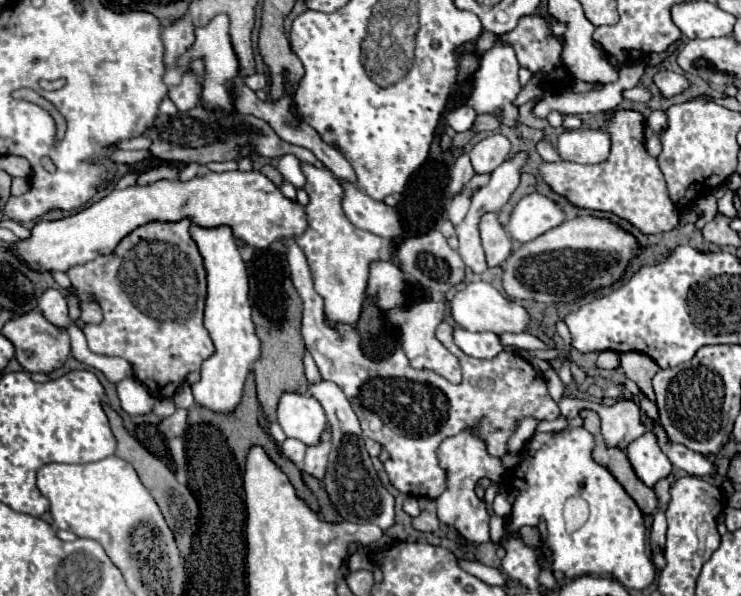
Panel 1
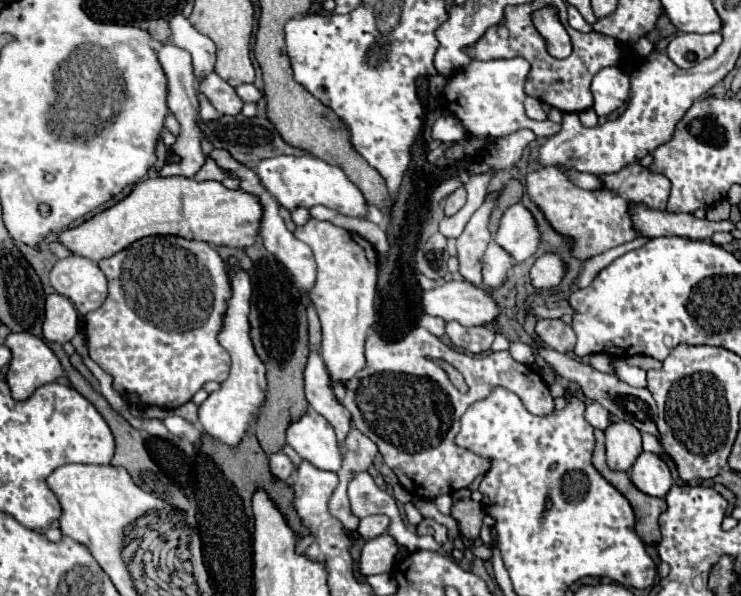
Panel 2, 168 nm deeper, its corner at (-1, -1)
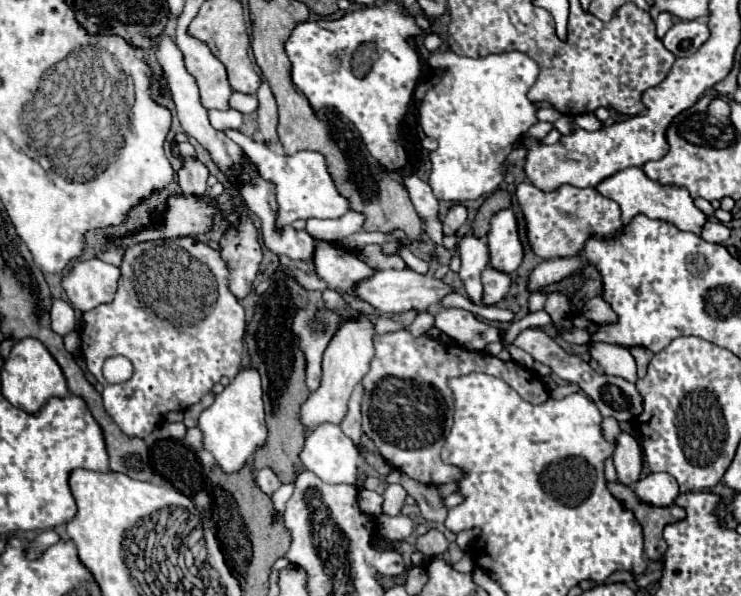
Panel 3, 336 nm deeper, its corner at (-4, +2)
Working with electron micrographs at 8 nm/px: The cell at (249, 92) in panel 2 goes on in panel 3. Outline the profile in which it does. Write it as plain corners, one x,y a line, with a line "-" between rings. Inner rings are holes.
233,92
231,94
231,100
229,100
231,108
243,112
243,114
249,114
249,112
255,112
257,110
257,96
255,94
239,94
239,92

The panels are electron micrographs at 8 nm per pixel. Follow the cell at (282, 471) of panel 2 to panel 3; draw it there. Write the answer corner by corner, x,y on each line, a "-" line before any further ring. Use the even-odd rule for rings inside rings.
263,468
263,470
259,470
255,480
257,480
257,486
259,486
265,494
273,494
273,492
281,486
279,476
277,476
271,468

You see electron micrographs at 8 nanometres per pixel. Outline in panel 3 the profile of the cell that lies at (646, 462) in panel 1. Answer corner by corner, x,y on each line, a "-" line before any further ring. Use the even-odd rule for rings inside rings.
651,472
639,478
633,490
639,496
639,500
653,506
671,506
675,496
679,494
679,486
675,478
671,478
671,474
667,472

